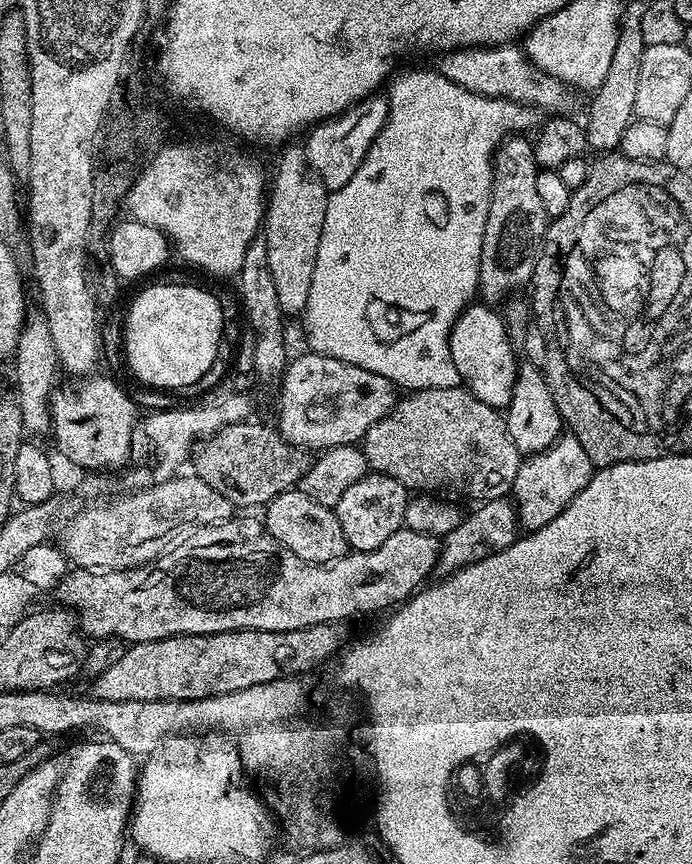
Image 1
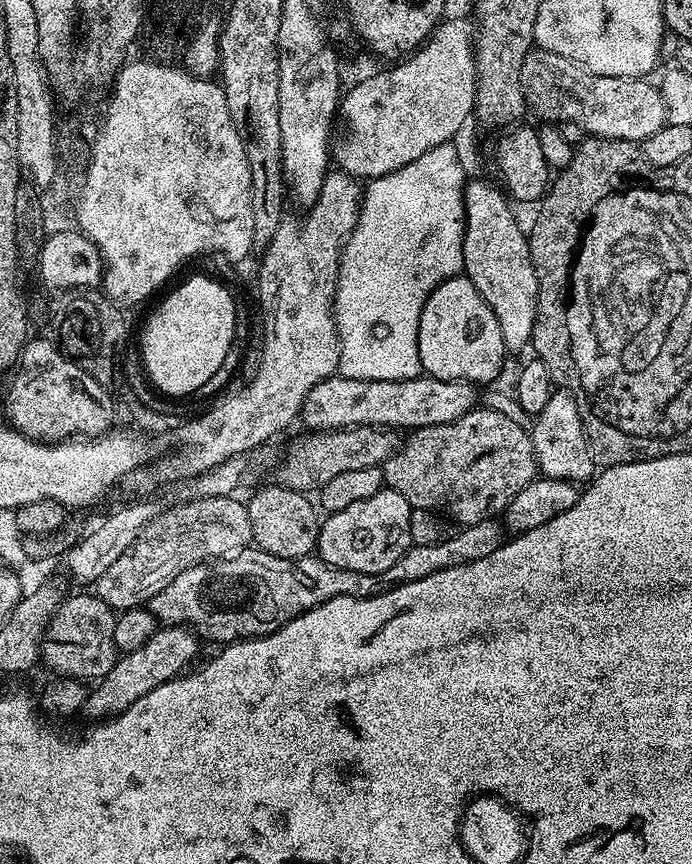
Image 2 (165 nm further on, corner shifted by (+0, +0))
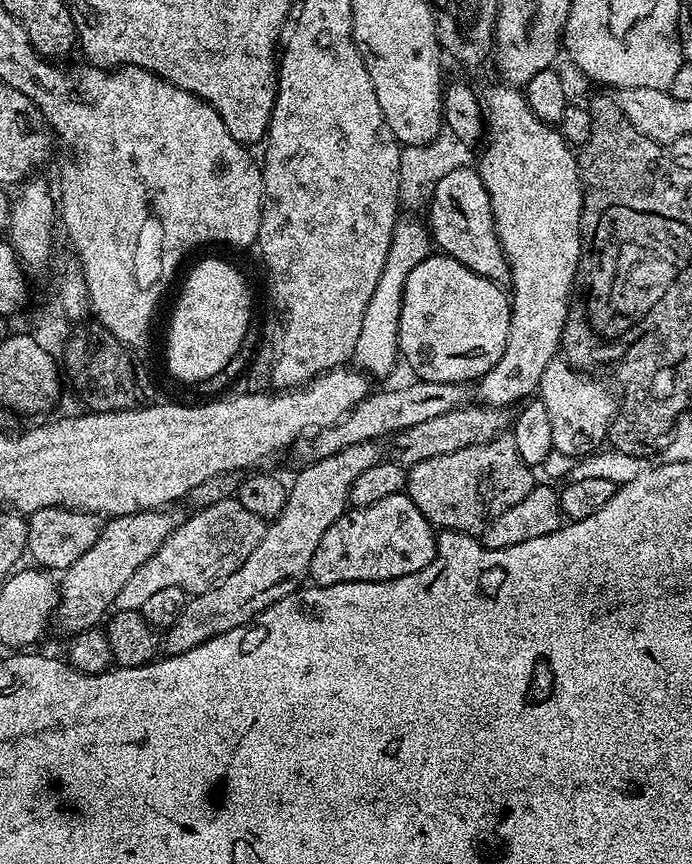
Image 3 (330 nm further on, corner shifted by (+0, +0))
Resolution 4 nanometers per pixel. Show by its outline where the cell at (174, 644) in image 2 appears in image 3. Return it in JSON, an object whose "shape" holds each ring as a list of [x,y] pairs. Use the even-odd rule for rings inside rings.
{"shape":[[[367,440],[354,446],[346,446],[346,450],[330,454],[330,458],[305,463],[303,465],[305,468],[293,478],[292,482],[290,481],[285,505],[276,518],[265,527],[262,542],[254,546],[254,554],[250,554],[250,558],[246,558],[246,562],[242,562],[242,566],[234,570],[234,574],[230,574],[230,578],[226,578],[223,584],[189,599],[186,610],[182,610],[178,622],[174,622],[174,626],[170,626],[163,633],[163,651],[169,656],[186,654],[186,650],[194,650],[194,646],[202,646],[202,642],[210,642],[210,638],[218,638],[218,634],[226,634],[238,626],[249,624],[258,614],[262,614],[262,610],[274,606],[274,602],[286,598],[291,592],[298,591],[309,579],[310,558],[314,558],[314,550],[318,550],[322,534],[326,534],[326,530],[330,530],[330,526],[334,526],[334,522],[338,522],[340,515],[349,507],[348,495],[352,484],[358,479],[358,474],[380,463],[382,459],[380,447],[377,441]]]}

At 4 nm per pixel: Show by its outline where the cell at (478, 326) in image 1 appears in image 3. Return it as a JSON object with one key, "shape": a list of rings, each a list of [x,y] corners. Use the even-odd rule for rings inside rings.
{"shape":[[[429,254],[406,278],[402,294],[402,310],[398,322],[400,356],[409,362],[417,377],[430,382],[468,384],[479,381],[502,358],[506,350],[506,338],[510,334],[512,305],[510,296],[493,280],[474,274],[462,262],[443,254]]]}

